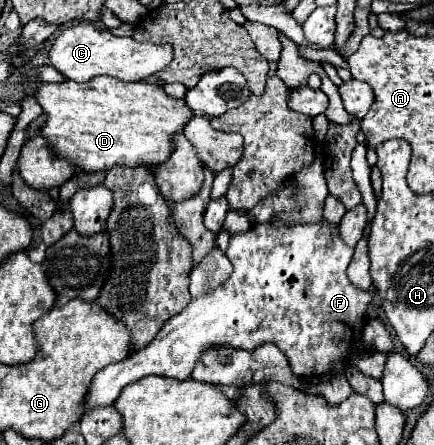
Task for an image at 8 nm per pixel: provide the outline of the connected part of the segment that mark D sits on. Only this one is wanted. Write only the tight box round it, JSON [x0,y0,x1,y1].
[36,76,194,172]

